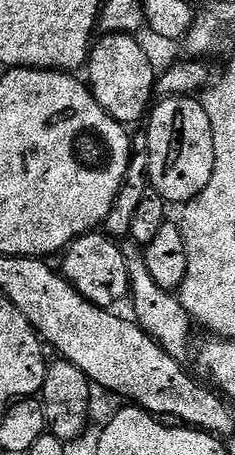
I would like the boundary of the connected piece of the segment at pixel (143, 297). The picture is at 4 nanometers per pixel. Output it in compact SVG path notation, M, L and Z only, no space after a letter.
M126 243L122 245L122 254L126 260L128 267L128 279L130 280L130 296L129 300L134 301L134 313L132 313L133 320L137 321L140 328L149 335L164 351L168 351L168 355L172 355L172 359L181 361L183 363L189 362L188 359L192 357L192 349L190 353L190 325L192 326L192 319L188 315L188 311L184 311L181 300L171 293L165 293L161 287L157 286L156 279L152 279L152 271L148 271L148 263L146 262L146 254L143 246L135 245L133 243Z

